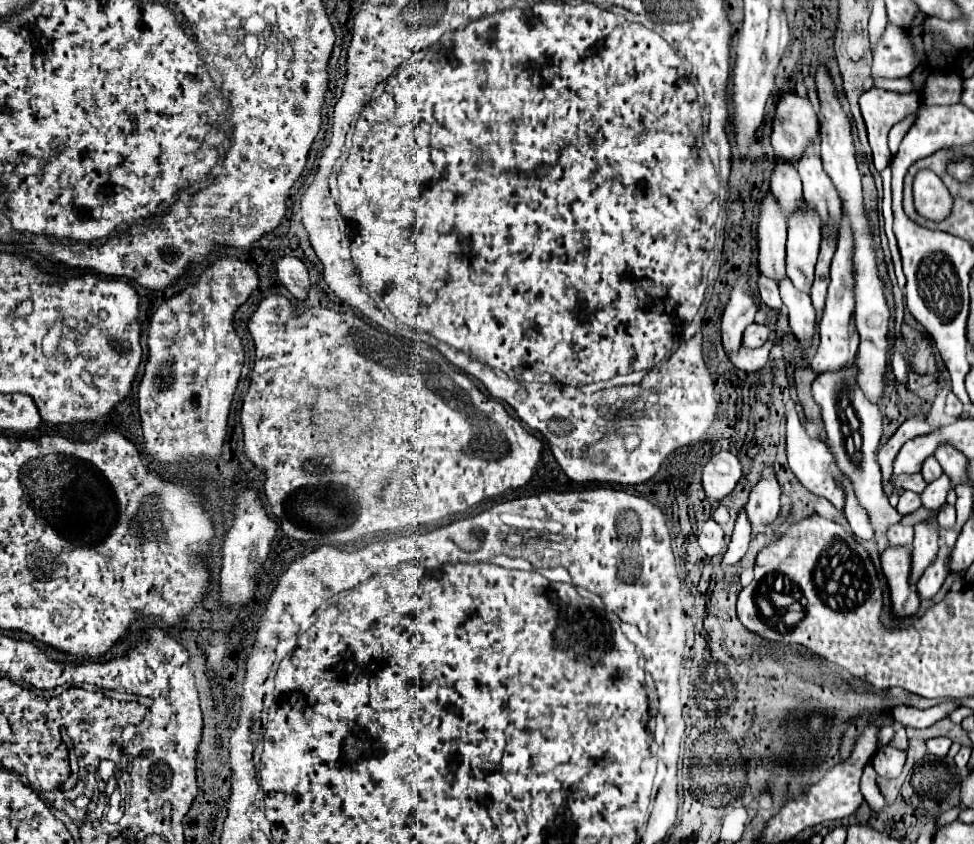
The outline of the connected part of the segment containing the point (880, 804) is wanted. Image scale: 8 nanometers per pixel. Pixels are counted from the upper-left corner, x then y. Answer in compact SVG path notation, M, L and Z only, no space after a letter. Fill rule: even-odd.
M870 759L867 767L865 767L865 771L863 771L863 777L861 777L861 793L863 793L865 801L867 801L867 805L869 805L873 811L879 813L879 811L883 811L883 807L885 807L885 799L883 799L877 783L875 783L875 777L877 777L877 773L875 773L872 759Z

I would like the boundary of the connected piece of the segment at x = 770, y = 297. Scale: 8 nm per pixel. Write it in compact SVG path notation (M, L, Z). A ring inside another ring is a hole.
M759 273L757 289L759 289L761 301L763 301L767 307L771 307L771 309L775 309L775 311L779 311L779 309L783 307L781 297L779 297L779 287L777 287L777 283L775 283L773 279L769 279L767 275L761 275L761 273Z

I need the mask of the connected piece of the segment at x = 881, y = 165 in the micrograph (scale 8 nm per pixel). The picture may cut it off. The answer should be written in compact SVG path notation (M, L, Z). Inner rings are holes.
M917 67L910 75L911 83L913 83L913 89L909 93L897 93L897 91L885 91L885 89L879 89L879 87L871 87L867 91L863 91L863 95L859 97L859 105L861 105L861 113L863 113L863 119L865 119L865 125L867 125L867 135L869 135L869 145L873 149L873 163L875 163L875 169L877 171L883 171L889 163L889 147L887 147L887 133L889 129L899 123L901 119L905 119L907 115L915 113L919 103L921 103L921 87L925 83L930 73L929 68Z

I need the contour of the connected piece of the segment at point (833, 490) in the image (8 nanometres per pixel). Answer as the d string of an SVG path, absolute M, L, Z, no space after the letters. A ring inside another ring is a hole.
M795 409L787 413L787 457L789 457L789 467L795 473L795 477L801 481L801 485L805 485L815 495L827 497L831 503L835 503L835 507L839 511L843 511L843 507L845 507L845 491L841 489L841 471L837 469L829 447L825 443L821 443L819 439L811 437L803 429Z

